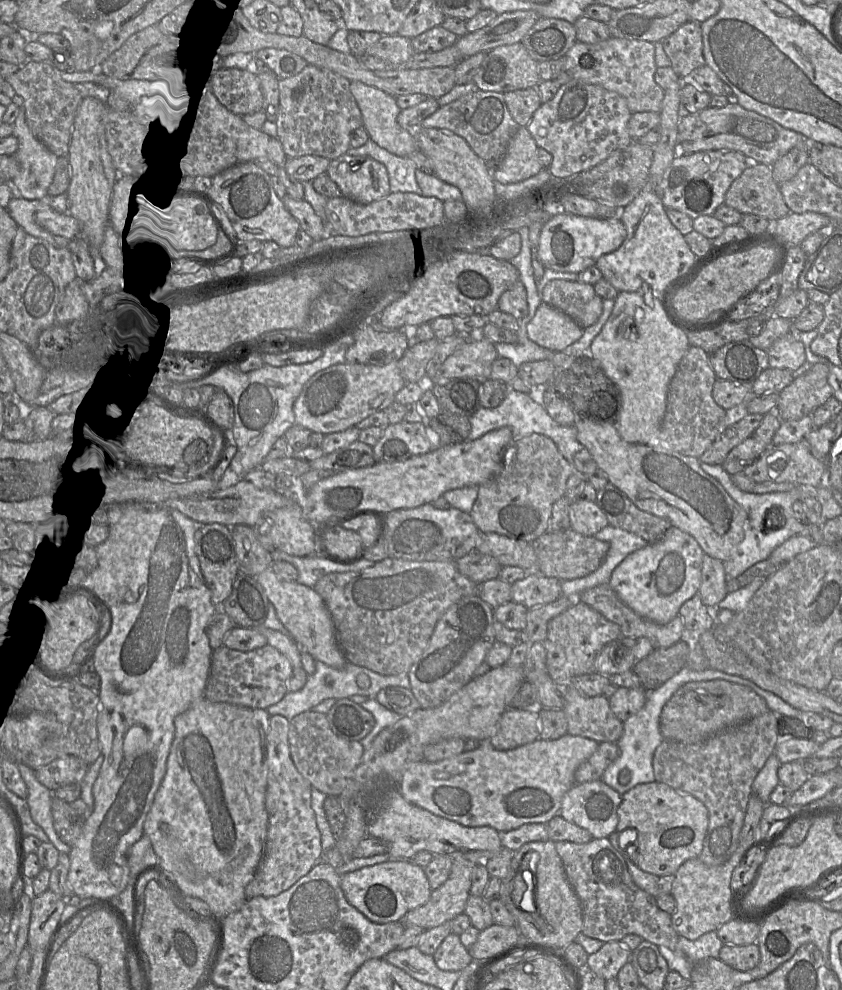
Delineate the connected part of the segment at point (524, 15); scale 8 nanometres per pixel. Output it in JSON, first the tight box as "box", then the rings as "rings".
{"box":[456,10,540,59],"rings":[[[518,10],[498,15],[487,26],[458,38],[456,47],[461,59],[479,52],[488,52],[499,46],[521,42],[540,18],[533,10]]]}

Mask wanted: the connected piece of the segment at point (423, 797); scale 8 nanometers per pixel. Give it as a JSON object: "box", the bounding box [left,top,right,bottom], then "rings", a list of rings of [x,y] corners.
{"box":[398,734,599,831],"rings":[[[565,734],[562,737],[554,740],[543,740],[541,738],[510,750],[497,750],[489,740],[480,740],[478,748],[471,751],[464,751],[454,757],[447,758],[438,762],[428,762],[421,760],[412,764],[403,773],[402,779],[398,785],[398,789],[403,798],[419,807],[422,807],[429,812],[441,816],[443,818],[455,821],[461,825],[468,827],[489,826],[497,831],[508,831],[520,827],[523,824],[529,823],[547,823],[551,818],[559,813],[561,800],[564,794],[570,790],[575,784],[574,772],[577,767],[586,761],[598,748],[599,743],[595,740],[584,738],[581,736],[573,736]]]}

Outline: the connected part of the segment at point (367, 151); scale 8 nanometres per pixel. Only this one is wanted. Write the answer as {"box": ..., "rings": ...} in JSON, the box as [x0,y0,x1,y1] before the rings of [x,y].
{"box":[347,139,423,195],"rings":[[[371,139],[358,148],[350,147],[347,153],[354,156],[369,156],[384,164],[388,171],[392,193],[410,192],[423,195],[423,191],[416,181],[416,164],[409,157],[397,156]]]}

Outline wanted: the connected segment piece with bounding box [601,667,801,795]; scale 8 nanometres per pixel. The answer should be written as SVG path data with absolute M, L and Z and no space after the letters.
M684 667L676 675L665 682L661 687L647 692L647 700L643 708L635 715L623 722L623 733L620 739L616 742L619 748L618 757L605 769L601 780L623 795L628 790L637 784L653 782L655 780L652 759L655 749L663 741L660 732L660 714L665 703L671 696L684 684L689 682L700 682L709 680L725 680L728 682L740 684L751 688L755 693L762 697L770 711L775 714L781 714L788 717L800 717L801 712L783 701L780 697L773 693L761 689L759 686L744 679L740 676L730 675L718 670L706 669L702 671L695 671L688 667Z

